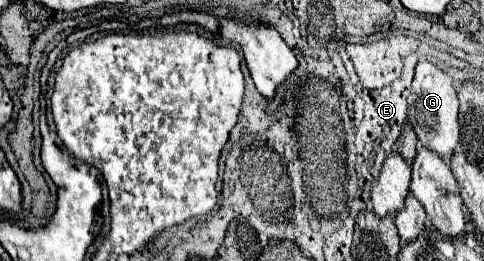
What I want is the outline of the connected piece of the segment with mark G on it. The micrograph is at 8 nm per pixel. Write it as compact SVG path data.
M421 60L415 66L413 88L409 94L409 122L417 134L419 146L427 146L427 150L435 150L443 160L449 160L459 146L459 120L457 120L457 92L453 88L453 80L439 70L429 60Z

